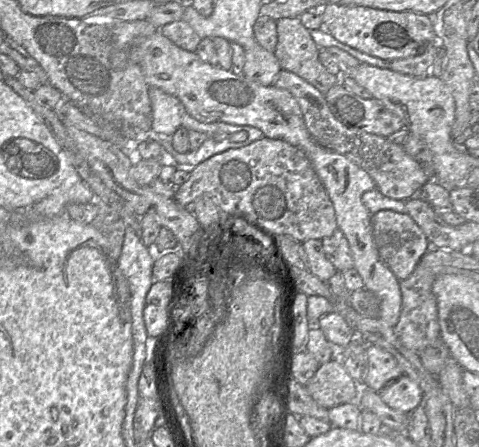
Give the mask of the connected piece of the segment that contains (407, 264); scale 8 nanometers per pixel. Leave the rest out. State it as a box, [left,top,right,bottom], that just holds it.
[371,210,430,280]

